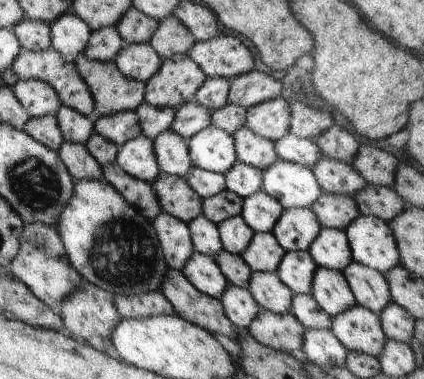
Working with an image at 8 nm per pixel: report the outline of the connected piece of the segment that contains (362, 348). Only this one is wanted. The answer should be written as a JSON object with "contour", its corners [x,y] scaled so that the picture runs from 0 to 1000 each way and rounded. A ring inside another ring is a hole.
{"contour":[[[840,799],[788,831],[781,858],[778,871],[821,923],[896,939],[913,889],[882,821]]]}

